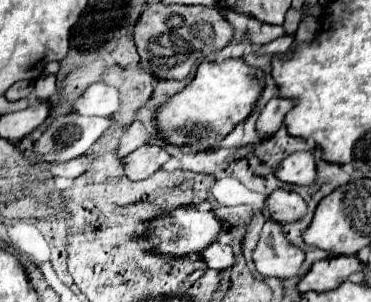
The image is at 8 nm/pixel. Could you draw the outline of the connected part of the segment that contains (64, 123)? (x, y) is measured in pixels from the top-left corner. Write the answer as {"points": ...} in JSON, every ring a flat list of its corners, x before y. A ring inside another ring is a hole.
{"points":[[76,112,68,114,68,116,60,116,56,118,46,132,40,136,38,142,34,142,34,150,48,162,68,162,72,158,82,156,100,136,104,136,104,132,114,124,112,118,100,118,100,116,80,116]]}

